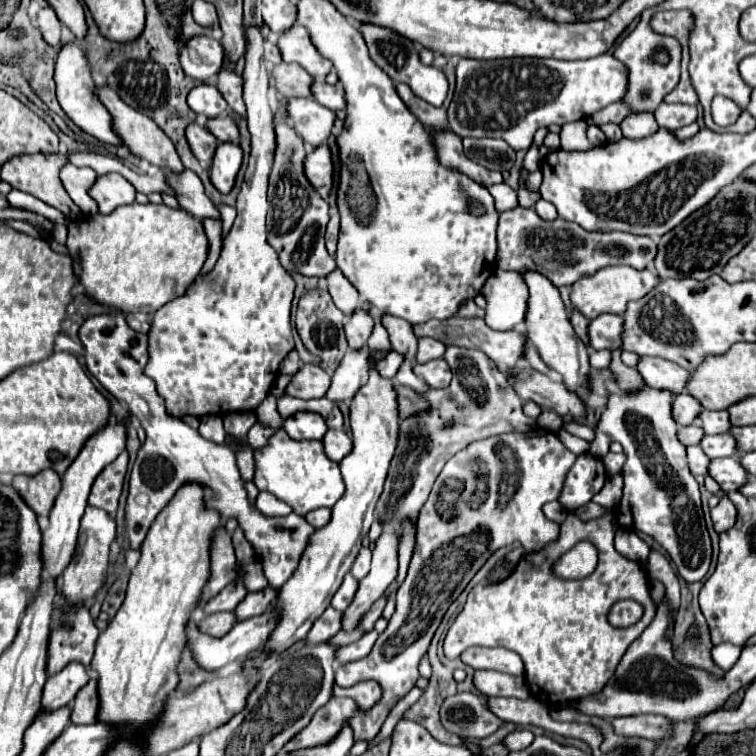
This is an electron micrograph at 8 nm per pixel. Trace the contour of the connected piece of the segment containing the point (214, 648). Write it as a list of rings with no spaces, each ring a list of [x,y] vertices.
[[[266,610],[264,614],[260,616],[254,616],[250,620],[242,620],[234,626],[234,630],[230,630],[230,634],[222,636],[222,638],[214,638],[214,636],[208,636],[208,634],[200,634],[194,620],[190,620],[190,626],[186,628],[186,634],[190,636],[190,648],[194,650],[194,658],[198,662],[200,668],[204,670],[218,670],[222,668],[224,664],[228,662],[234,662],[234,660],[240,660],[244,658],[246,654],[258,650],[260,646],[264,646],[272,634],[272,630],[276,628],[278,624],[278,614],[274,614],[274,610]]]

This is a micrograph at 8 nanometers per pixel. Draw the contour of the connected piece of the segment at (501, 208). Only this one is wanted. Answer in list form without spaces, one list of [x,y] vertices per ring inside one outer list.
[[[496,184],[496,186],[490,186],[488,192],[494,196],[494,202],[496,202],[496,210],[498,214],[510,210],[510,208],[516,208],[518,206],[518,200],[516,200],[516,190],[512,190],[508,184]]]

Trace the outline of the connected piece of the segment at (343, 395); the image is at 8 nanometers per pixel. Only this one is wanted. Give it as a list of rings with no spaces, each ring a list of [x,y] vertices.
[[[348,350],[332,376],[328,398],[332,402],[348,402],[366,384],[370,350]]]

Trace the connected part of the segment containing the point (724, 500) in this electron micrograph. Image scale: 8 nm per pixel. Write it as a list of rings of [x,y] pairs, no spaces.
[[[722,496],[720,502],[718,502],[718,506],[712,508],[710,514],[712,514],[712,522],[714,522],[716,532],[728,530],[736,522],[736,506],[732,504],[732,500],[728,496]]]

